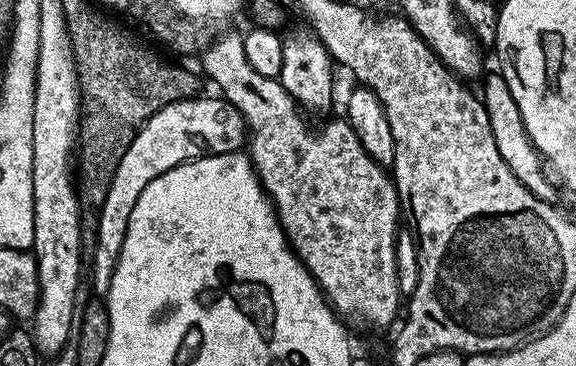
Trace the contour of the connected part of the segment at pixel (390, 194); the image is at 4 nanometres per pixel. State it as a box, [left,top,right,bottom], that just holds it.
[200,31,400,328]

